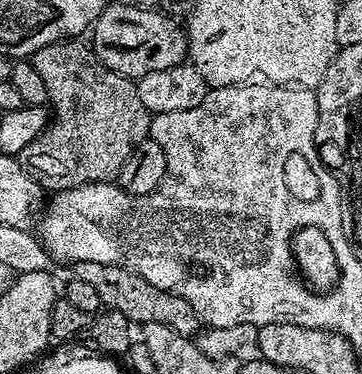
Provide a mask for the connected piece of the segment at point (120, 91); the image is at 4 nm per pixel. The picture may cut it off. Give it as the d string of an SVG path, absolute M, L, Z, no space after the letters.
M79 39L49 43L29 60L45 83L54 120L23 149L24 166L56 190L114 182L125 159L153 129L152 114L141 103L135 81L105 67L90 44Z

